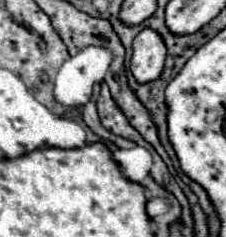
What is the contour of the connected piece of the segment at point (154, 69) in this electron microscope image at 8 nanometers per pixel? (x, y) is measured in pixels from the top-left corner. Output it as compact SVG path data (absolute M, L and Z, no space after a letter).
M144 29L136 35L132 43L132 59L130 71L138 83L150 83L160 77L166 59L166 45L160 41L158 33L152 29Z

